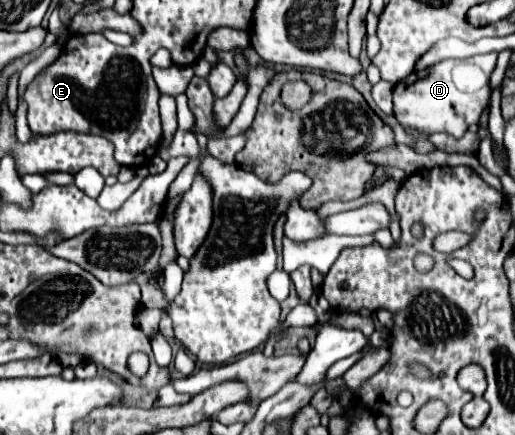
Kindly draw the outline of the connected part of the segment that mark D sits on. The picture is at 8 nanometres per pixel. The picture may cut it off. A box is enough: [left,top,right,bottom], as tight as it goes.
[394,53,498,139]

